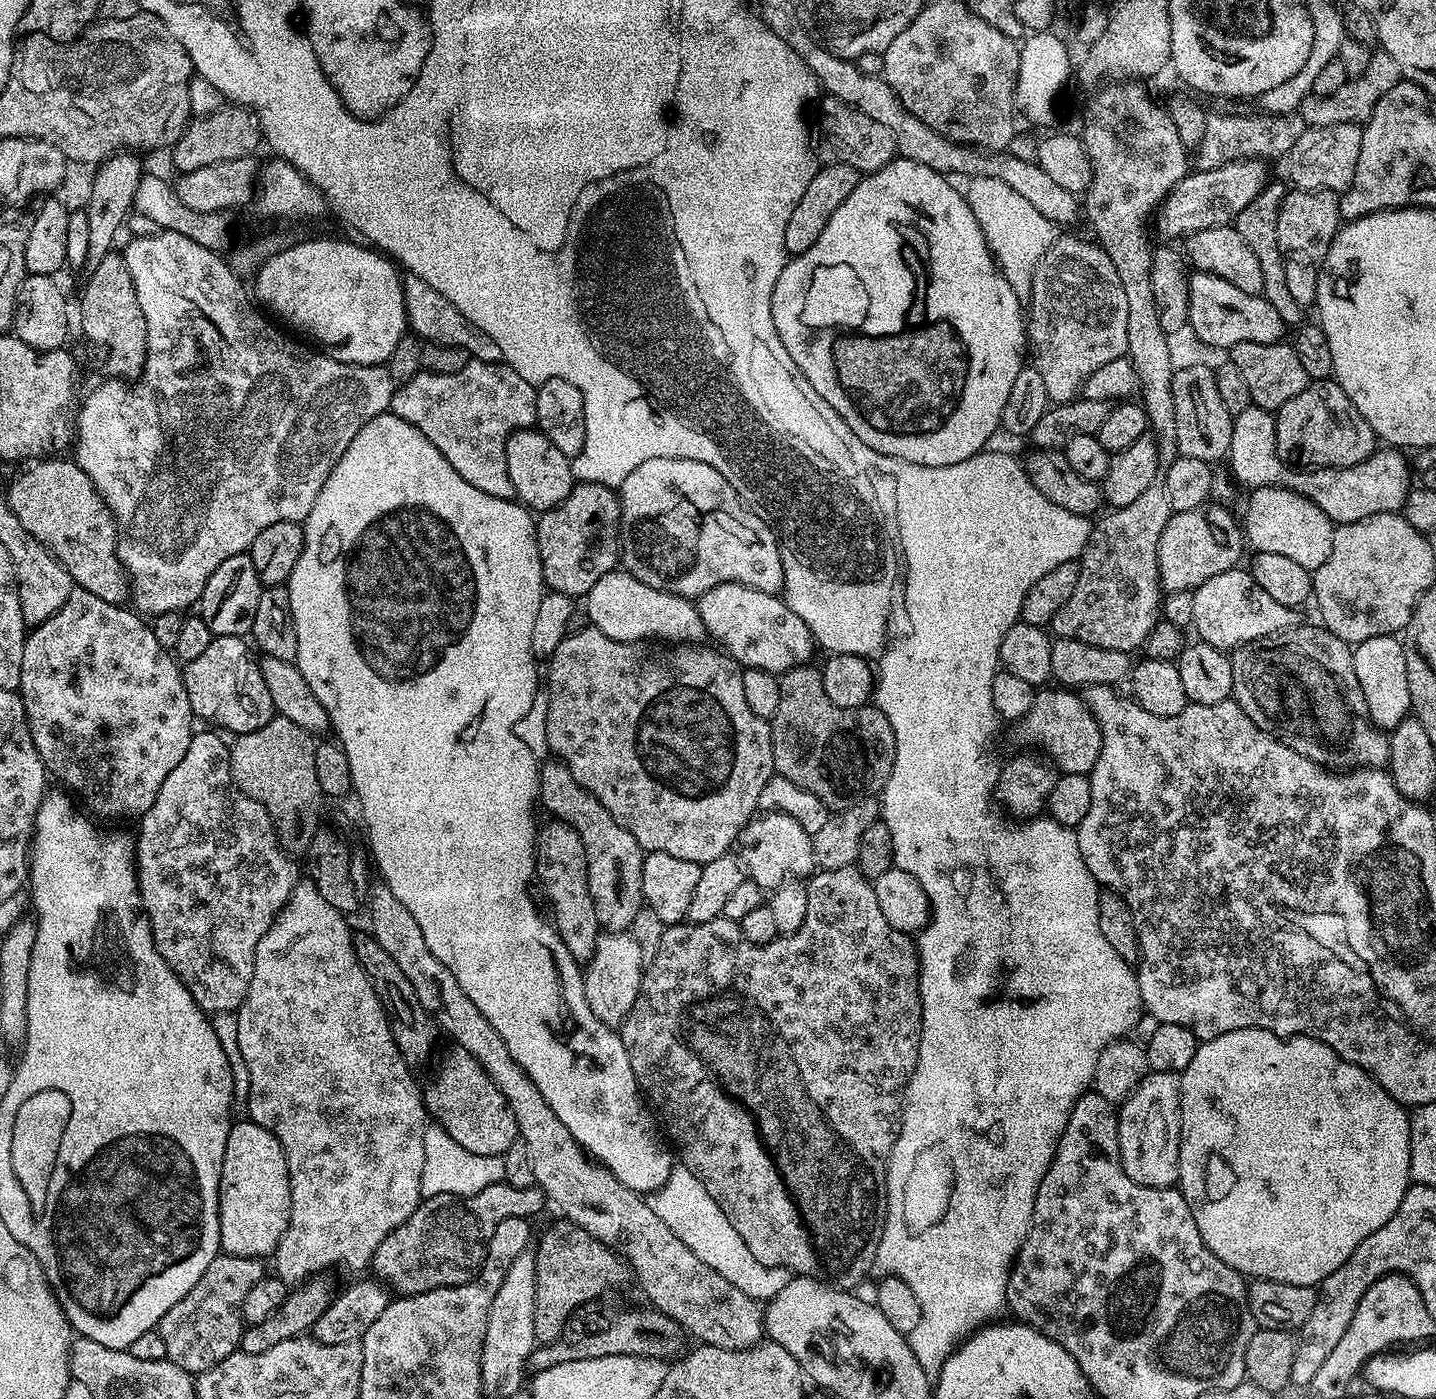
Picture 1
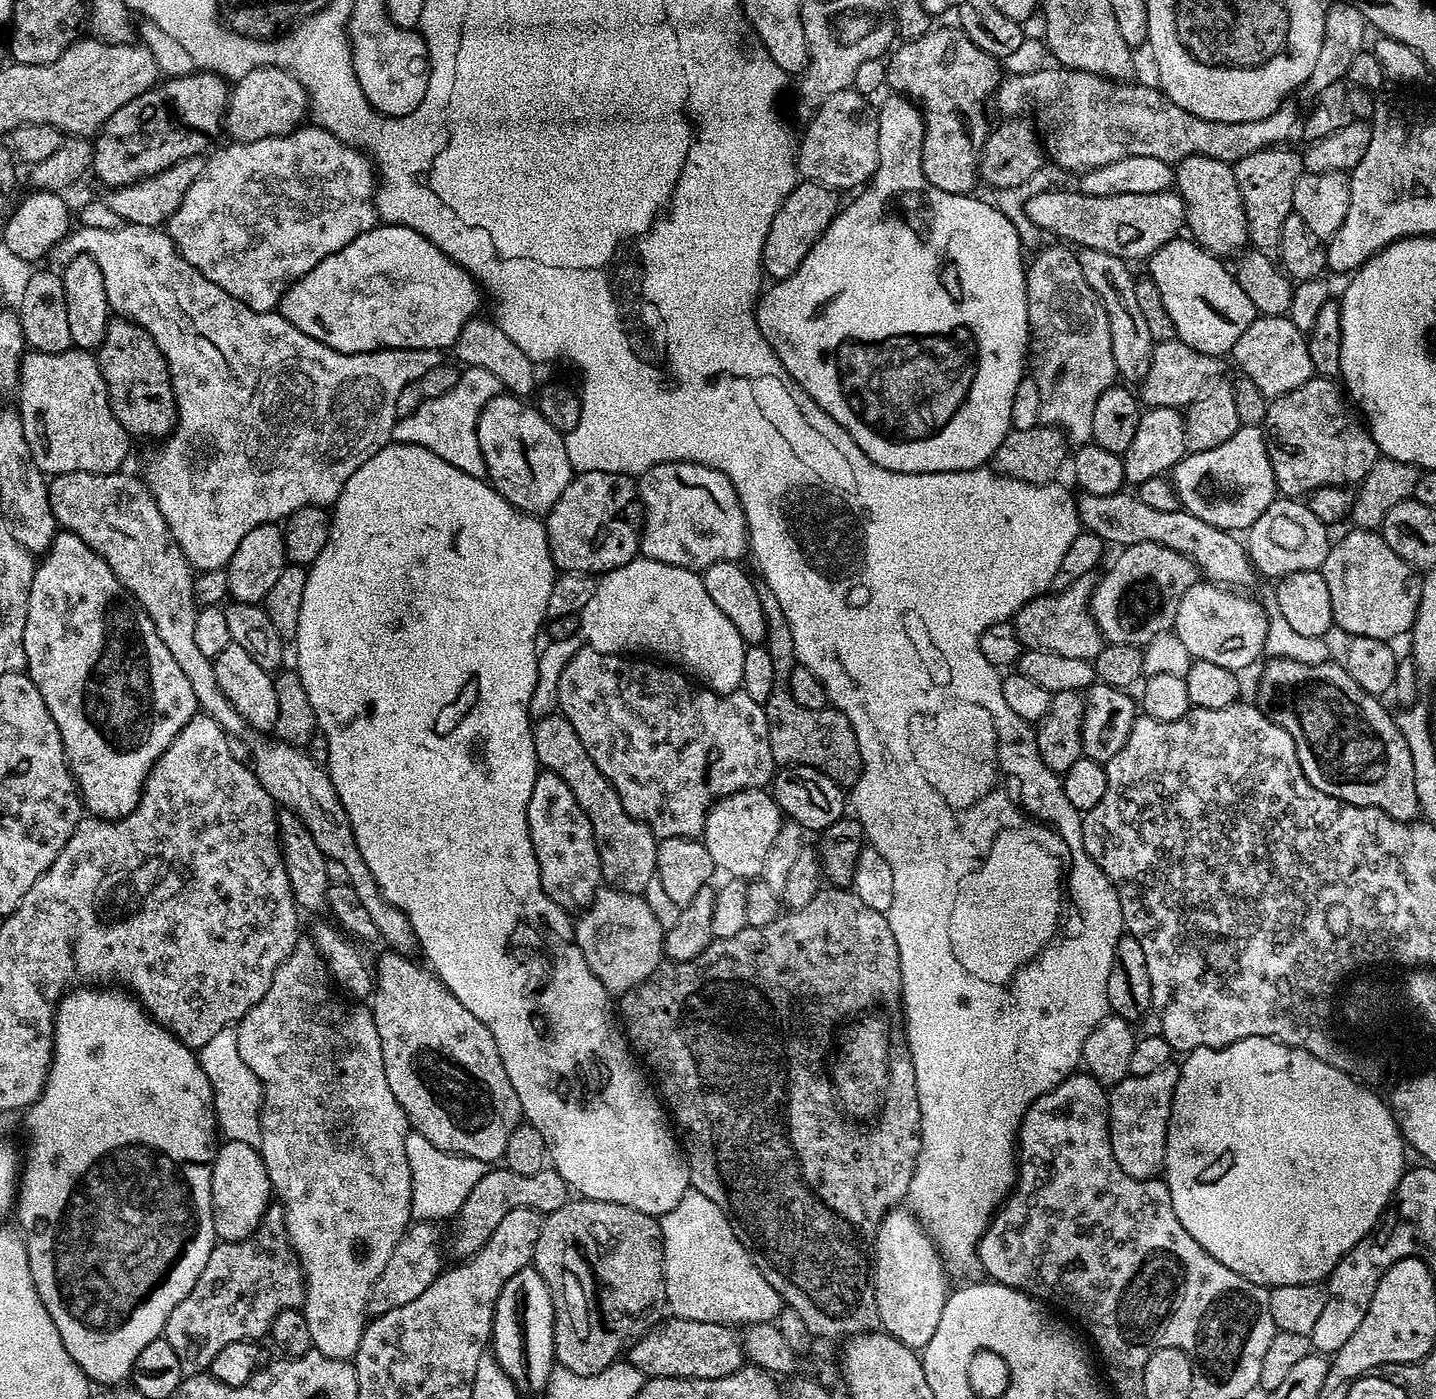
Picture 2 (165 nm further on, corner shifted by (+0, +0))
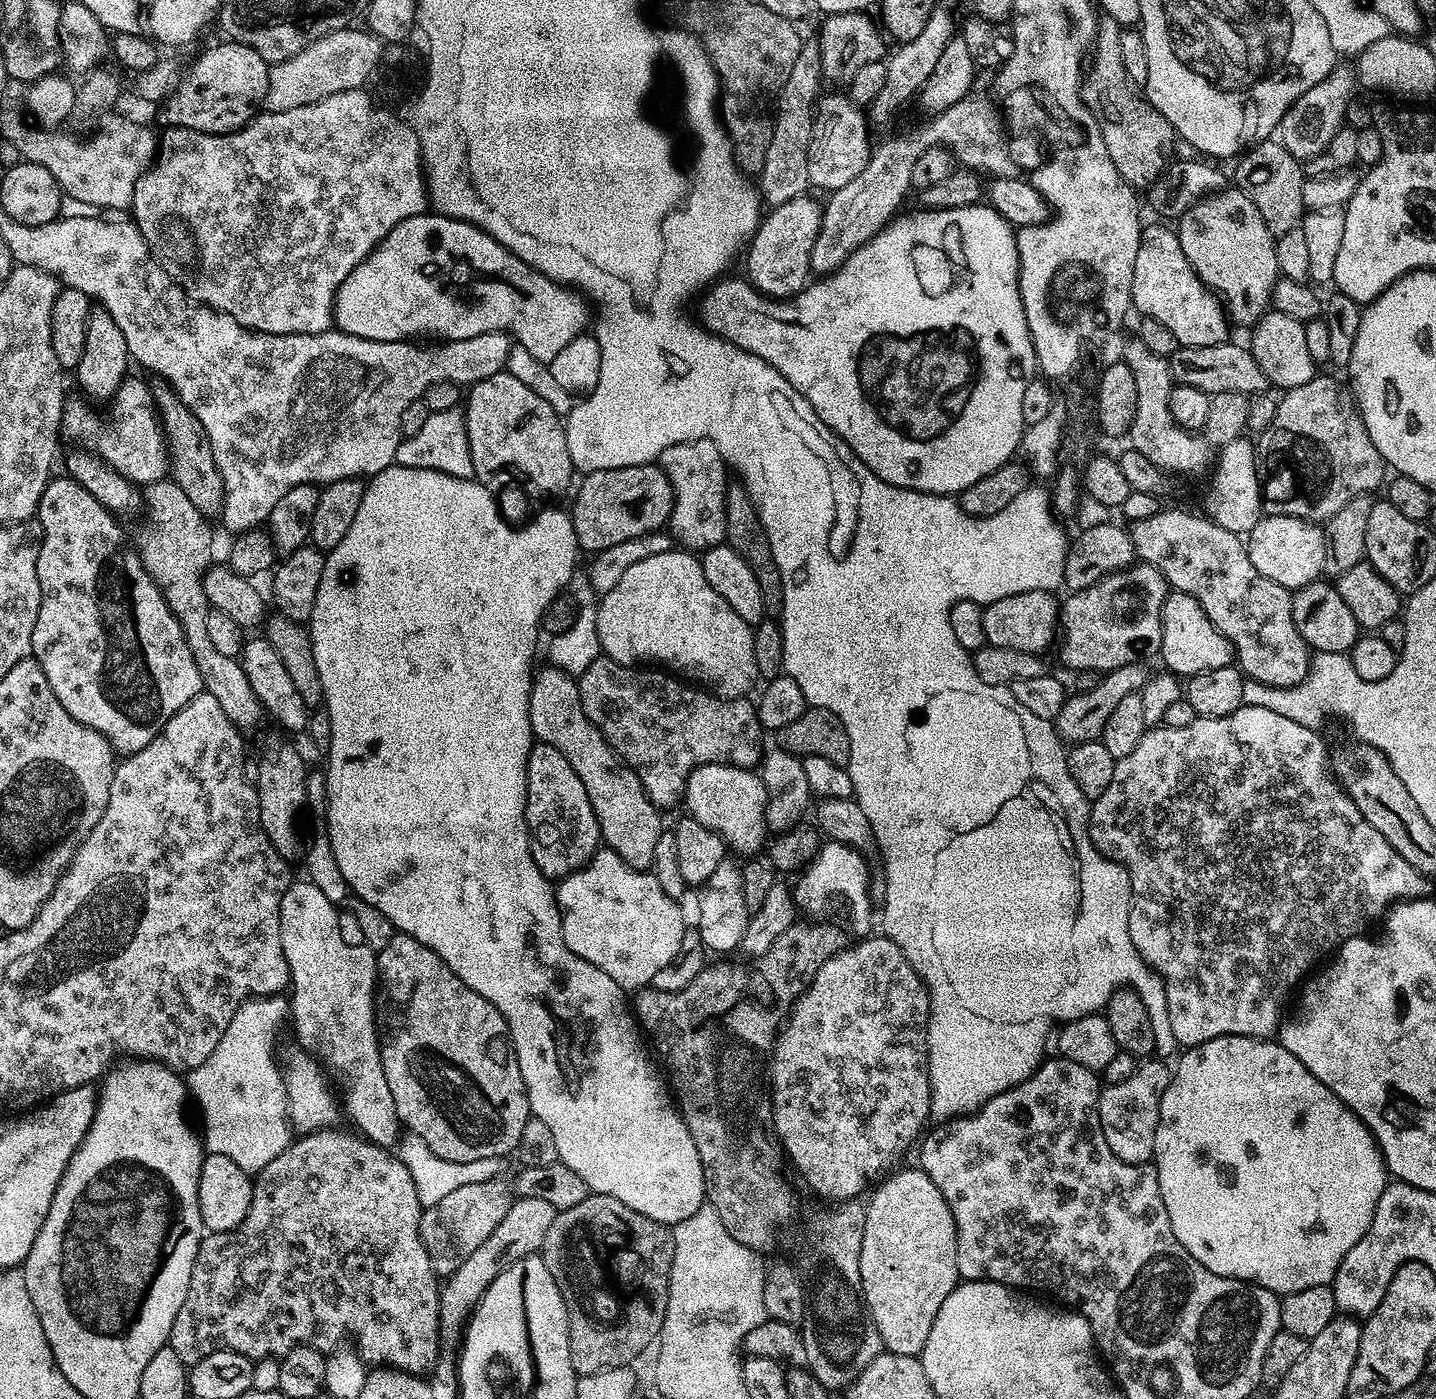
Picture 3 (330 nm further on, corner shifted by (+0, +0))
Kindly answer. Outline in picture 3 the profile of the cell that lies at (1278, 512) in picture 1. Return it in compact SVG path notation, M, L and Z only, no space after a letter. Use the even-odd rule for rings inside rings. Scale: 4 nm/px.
M1265 515L1247 533L1246 543L1250 562L1261 574L1266 574L1270 582L1278 582L1278 586L1295 590L1313 584L1321 579L1324 572L1324 559L1326 558L1326 532L1319 523L1290 518L1289 516Z

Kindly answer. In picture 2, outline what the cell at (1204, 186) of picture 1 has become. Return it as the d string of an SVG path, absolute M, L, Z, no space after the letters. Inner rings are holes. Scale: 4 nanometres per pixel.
M1079 190L1056 191L1031 193L1025 199L1024 209L1030 222L1034 222L1041 233L1053 232L1056 238L1077 249L1102 250L1125 262L1144 262L1162 246L1166 246L1166 242L1177 239L1179 232L1176 231L1185 227L1184 199L1175 190L1109 196L1091 196Z

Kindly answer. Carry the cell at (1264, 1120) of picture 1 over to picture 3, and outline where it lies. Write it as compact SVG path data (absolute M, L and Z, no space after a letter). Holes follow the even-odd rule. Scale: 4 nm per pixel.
M1219 1036L1181 1051L1176 1062L1172 1068L1170 1086L1166 1086L1162 1094L1152 1151L1158 1174L1158 1190L1162 1190L1162 1202L1166 1202L1166 1214L1170 1214L1174 1238L1178 1238L1178 1242L1182 1242L1182 1246L1186 1246L1186 1250L1190 1250L1190 1254L1206 1266L1206 1270L1226 1278L1243 1280L1246 1284L1257 1284L1277 1294L1307 1290L1310 1286L1331 1285L1342 1258L1346 1258L1362 1234L1366 1234L1374 1218L1378 1198L1382 1198L1390 1180L1388 1169L1384 1167L1384 1156L1372 1137L1372 1131L1275 1039Z

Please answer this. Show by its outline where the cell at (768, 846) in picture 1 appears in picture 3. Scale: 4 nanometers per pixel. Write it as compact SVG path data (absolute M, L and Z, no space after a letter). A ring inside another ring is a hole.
M703 764L698 766L693 772L688 776L688 781L684 783L684 795L682 797L682 804L688 807L687 815L693 820L702 822L702 826L706 826L710 830L714 830L721 838L724 839L725 845L729 849L737 848L740 852L752 852L748 854L756 854L756 852L765 847L766 837L769 835L768 823L766 822L766 802L768 801L768 795L764 789L764 783L760 780L759 775L755 771L749 770L747 768L736 768L733 764Z

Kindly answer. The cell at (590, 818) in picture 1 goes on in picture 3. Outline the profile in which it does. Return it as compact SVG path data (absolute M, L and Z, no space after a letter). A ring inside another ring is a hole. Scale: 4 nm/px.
M551 666L537 671L532 678L530 690L530 726L532 735L541 744L549 744L558 750L570 766L582 778L586 786L586 798L594 806L598 818L601 841L612 848L632 868L651 869L654 862L654 846L662 831L661 809L650 802L642 782L634 770L626 767L614 749L604 741L604 735L586 718L580 701L580 685L567 672Z

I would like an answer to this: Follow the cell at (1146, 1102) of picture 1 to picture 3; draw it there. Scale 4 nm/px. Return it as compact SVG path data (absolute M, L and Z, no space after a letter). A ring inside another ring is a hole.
M1160 1058L1137 1063L1130 1078L1107 1085L1100 1093L1100 1125L1110 1150L1127 1164L1146 1164L1152 1160L1154 1134L1162 1106L1162 1094L1172 1081L1172 1068Z

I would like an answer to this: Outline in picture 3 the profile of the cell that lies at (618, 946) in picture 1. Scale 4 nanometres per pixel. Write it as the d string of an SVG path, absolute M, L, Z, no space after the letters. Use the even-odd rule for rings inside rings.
M601 847L589 864L565 876L554 891L566 946L610 974L620 988L649 987L654 974L679 956L686 931L680 904L664 893L651 871L632 868L612 848Z

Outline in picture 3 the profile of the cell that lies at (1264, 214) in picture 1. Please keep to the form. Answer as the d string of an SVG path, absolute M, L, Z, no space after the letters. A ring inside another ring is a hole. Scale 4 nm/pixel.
M1267 140L1256 145L1238 163L1235 185L1254 202L1272 236L1279 238L1282 234L1301 227L1306 215L1302 198L1302 186L1306 179L1303 163L1293 157L1290 150L1278 140Z

